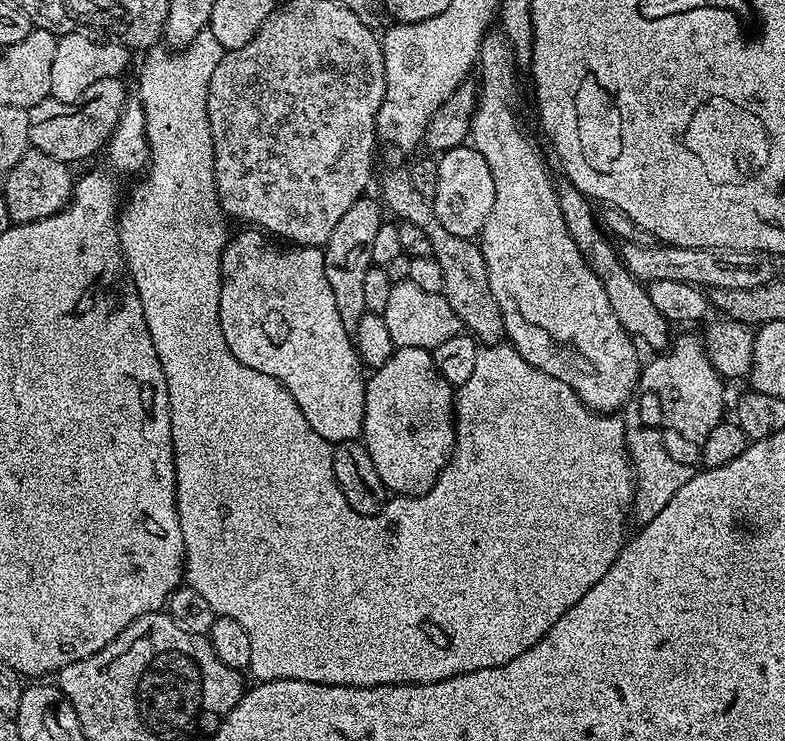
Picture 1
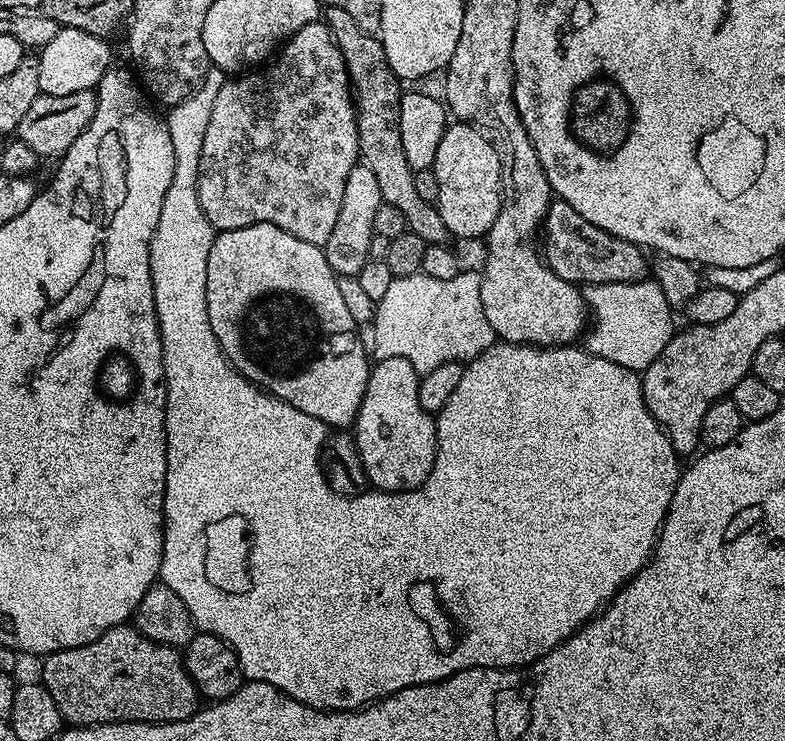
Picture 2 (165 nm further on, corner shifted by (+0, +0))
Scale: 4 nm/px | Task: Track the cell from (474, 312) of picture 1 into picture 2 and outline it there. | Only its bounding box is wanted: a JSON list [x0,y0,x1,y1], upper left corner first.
[326,9,450,244]

